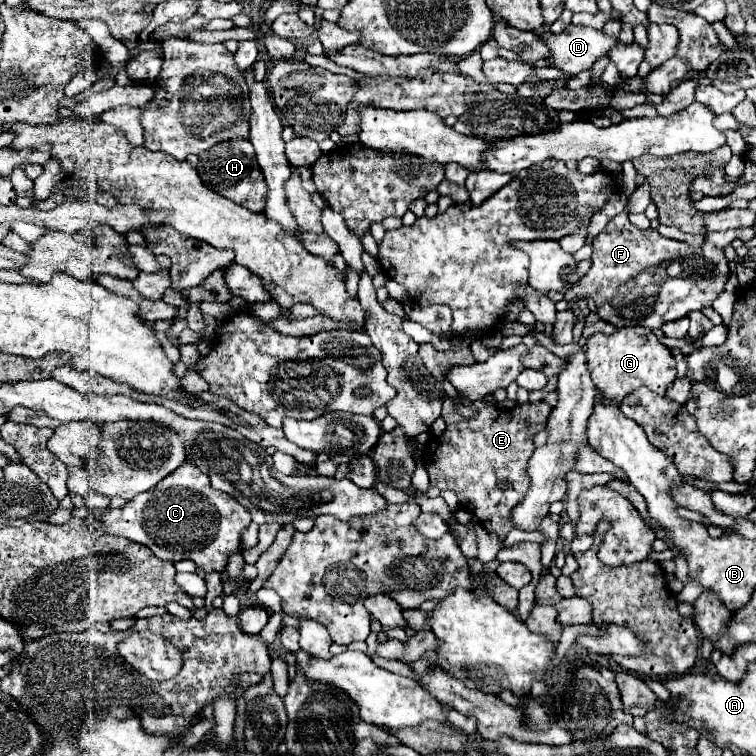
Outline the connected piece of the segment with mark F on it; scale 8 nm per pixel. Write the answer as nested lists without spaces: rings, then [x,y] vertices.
[[[622,212],[598,234],[592,244],[592,268],[572,290],[564,294],[564,298],[568,302],[574,296],[592,298],[596,302],[598,316],[616,328],[662,328],[666,322],[688,316],[688,312],[712,306],[712,302],[724,292],[730,274],[724,248],[732,244],[734,238],[750,240],[752,228],[710,232],[702,246],[690,246],[688,242],[668,240],[652,228],[636,228],[630,224],[626,212]]]

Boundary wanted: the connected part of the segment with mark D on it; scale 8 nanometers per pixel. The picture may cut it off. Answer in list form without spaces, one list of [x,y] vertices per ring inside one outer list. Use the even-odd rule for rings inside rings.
[[[574,24],[560,34],[546,32],[540,35],[540,39],[551,50],[550,62],[568,76],[592,68],[596,60],[608,56],[608,52],[618,44],[616,38],[602,30]]]

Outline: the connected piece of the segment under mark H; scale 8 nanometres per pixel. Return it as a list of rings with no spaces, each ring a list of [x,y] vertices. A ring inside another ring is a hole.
[[[230,140],[224,144],[218,144],[214,150],[204,152],[198,156],[198,172],[204,184],[212,188],[214,192],[220,192],[222,196],[230,198],[232,202],[252,210],[252,212],[262,212],[264,210],[264,194],[266,194],[266,184],[264,176],[256,164],[256,154],[252,150],[252,144],[246,140]]]

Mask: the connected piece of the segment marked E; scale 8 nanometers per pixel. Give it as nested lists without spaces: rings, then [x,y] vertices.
[[[446,396],[442,406],[442,418],[446,430],[442,436],[432,438],[422,450],[422,462],[430,474],[430,486],[440,490],[454,490],[460,508],[478,518],[478,524],[496,534],[500,540],[512,530],[510,512],[519,504],[529,490],[530,478],[526,474],[526,464],[534,452],[532,436],[544,428],[550,406],[546,402],[536,404],[516,404],[510,410],[496,408],[486,398],[470,404],[476,416],[460,416],[454,400]]]

